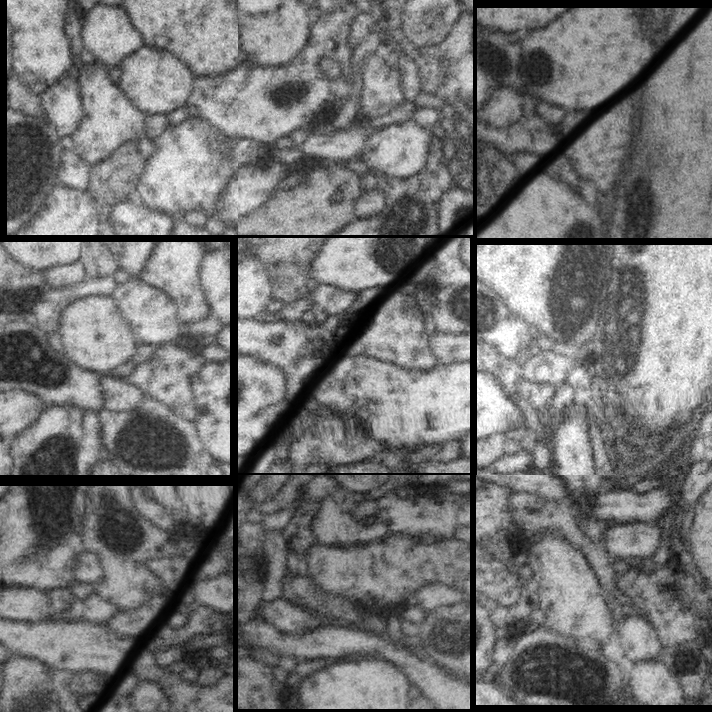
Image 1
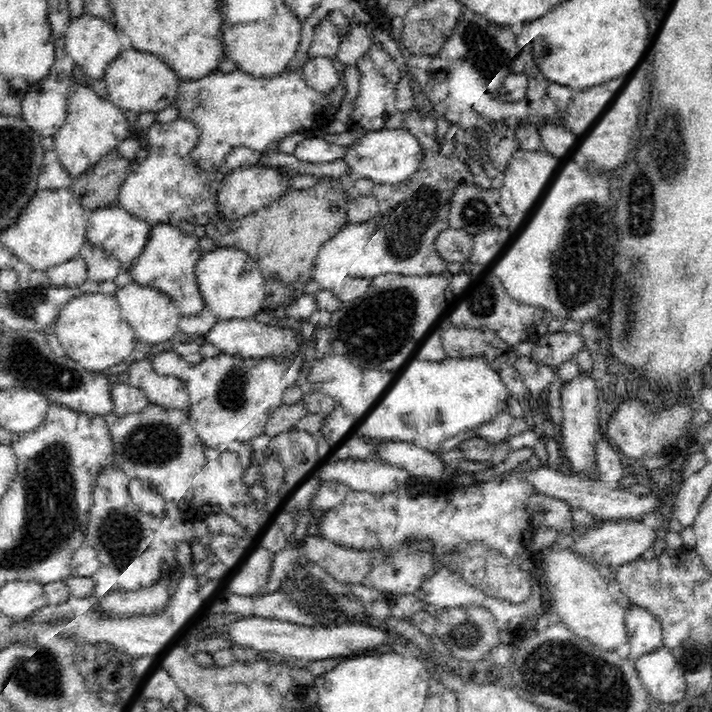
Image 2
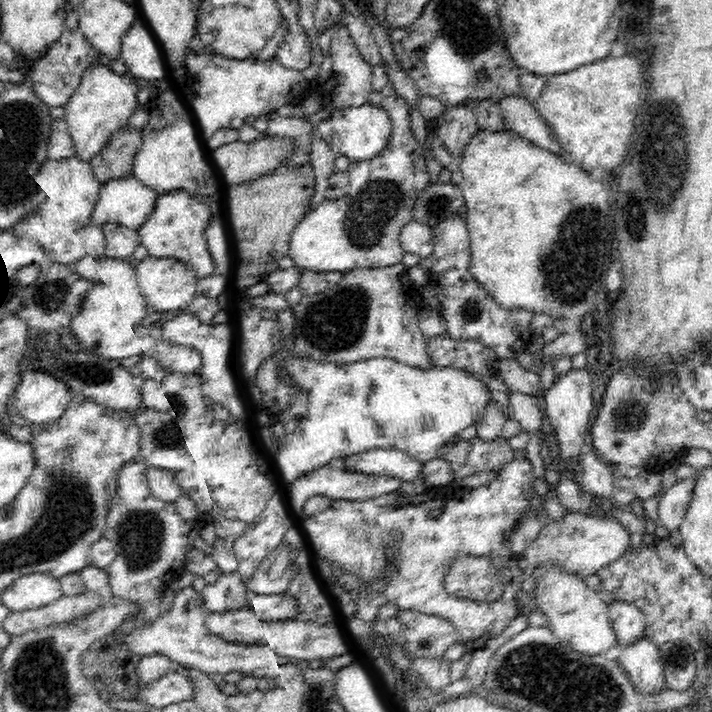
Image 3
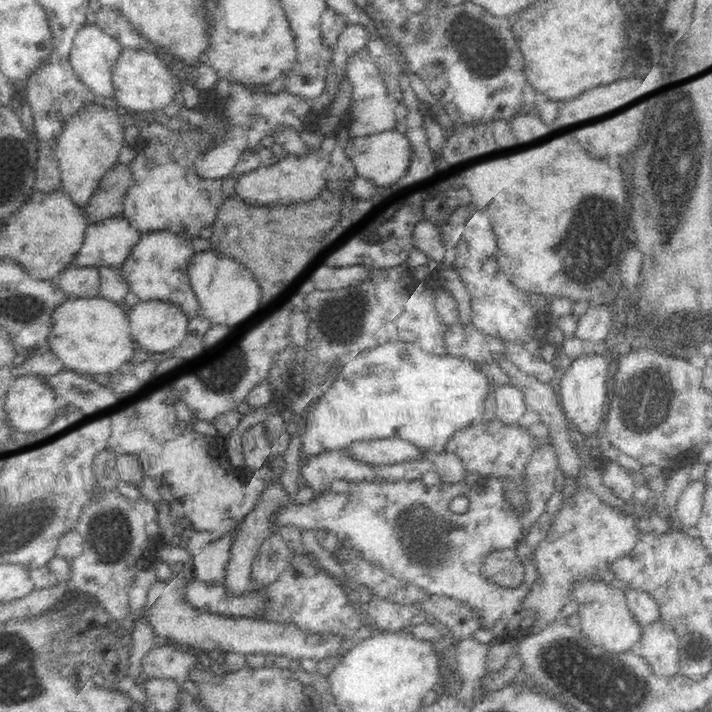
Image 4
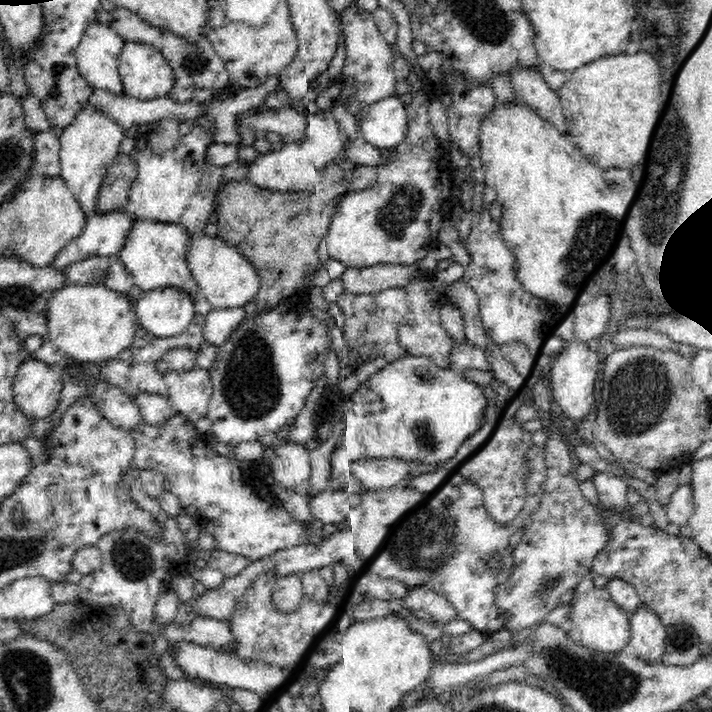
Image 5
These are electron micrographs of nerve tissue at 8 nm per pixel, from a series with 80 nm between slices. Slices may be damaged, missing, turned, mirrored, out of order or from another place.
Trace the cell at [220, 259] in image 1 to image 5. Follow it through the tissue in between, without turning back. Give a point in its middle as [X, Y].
[226, 279]

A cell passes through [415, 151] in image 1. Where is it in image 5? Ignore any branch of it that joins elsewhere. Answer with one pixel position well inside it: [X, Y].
[385, 123]

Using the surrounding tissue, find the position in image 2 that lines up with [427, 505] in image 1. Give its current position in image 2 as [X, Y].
[440, 503]

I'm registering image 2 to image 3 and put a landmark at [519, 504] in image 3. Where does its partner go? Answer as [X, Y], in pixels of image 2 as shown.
[533, 499]

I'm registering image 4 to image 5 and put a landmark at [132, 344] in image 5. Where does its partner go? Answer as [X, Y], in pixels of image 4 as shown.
[130, 356]

